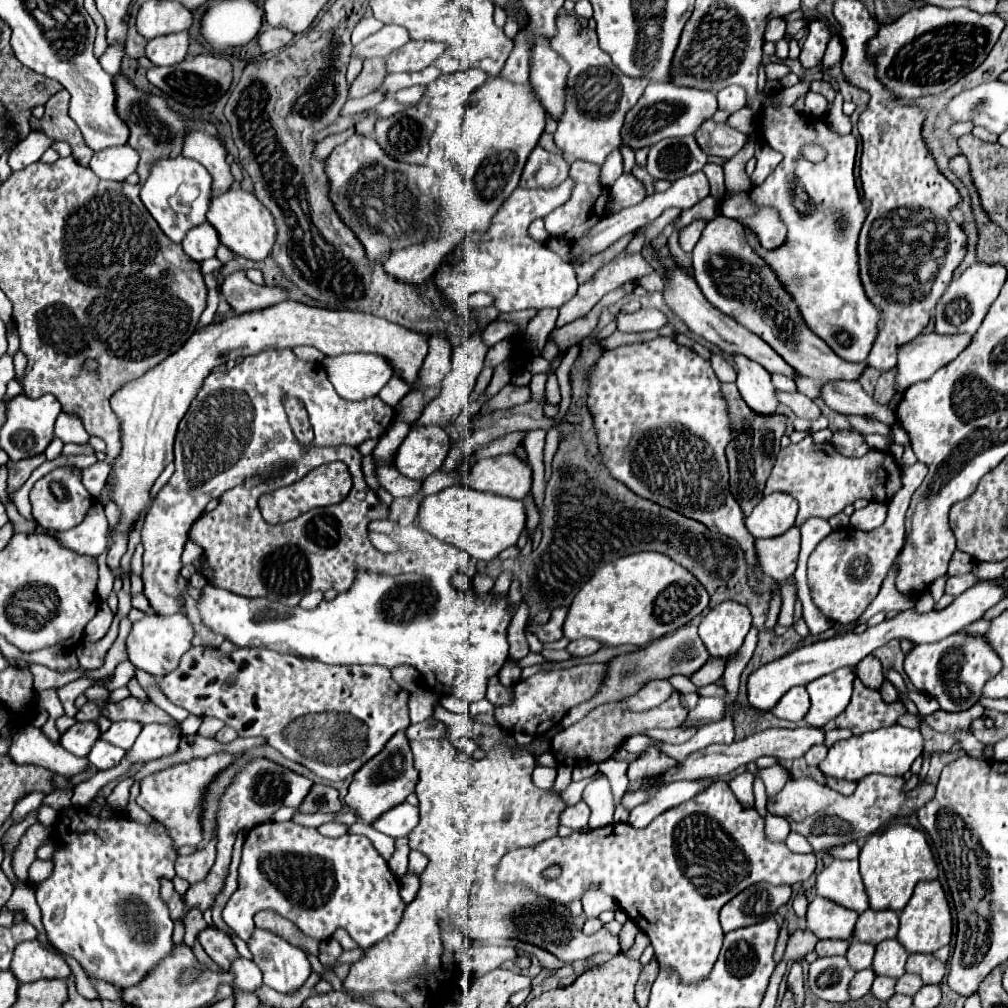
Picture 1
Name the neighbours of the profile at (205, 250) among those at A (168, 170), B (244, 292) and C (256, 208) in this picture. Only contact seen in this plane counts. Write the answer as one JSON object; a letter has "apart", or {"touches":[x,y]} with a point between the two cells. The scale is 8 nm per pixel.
{"A":{"touches":[190,229]},"B":"apart","C":{"touches":[214,230]}}

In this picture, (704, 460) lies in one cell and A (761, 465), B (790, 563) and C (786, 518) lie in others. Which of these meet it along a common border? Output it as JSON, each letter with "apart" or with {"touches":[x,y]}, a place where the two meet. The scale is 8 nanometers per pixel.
{"A":{"touches":[725,454]},"B":{"touches":[755,555]},"C":{"touches":[748,530]}}

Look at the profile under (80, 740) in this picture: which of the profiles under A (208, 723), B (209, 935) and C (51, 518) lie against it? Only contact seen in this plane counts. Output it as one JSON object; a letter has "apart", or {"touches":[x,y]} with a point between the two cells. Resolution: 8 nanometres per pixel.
{"A":"apart","B":"apart","C":"apart"}

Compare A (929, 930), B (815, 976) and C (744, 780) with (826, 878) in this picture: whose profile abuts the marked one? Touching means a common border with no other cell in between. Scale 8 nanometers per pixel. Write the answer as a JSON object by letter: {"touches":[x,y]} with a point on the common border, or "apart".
{"A":"apart","B":"apart","C":"apart"}

